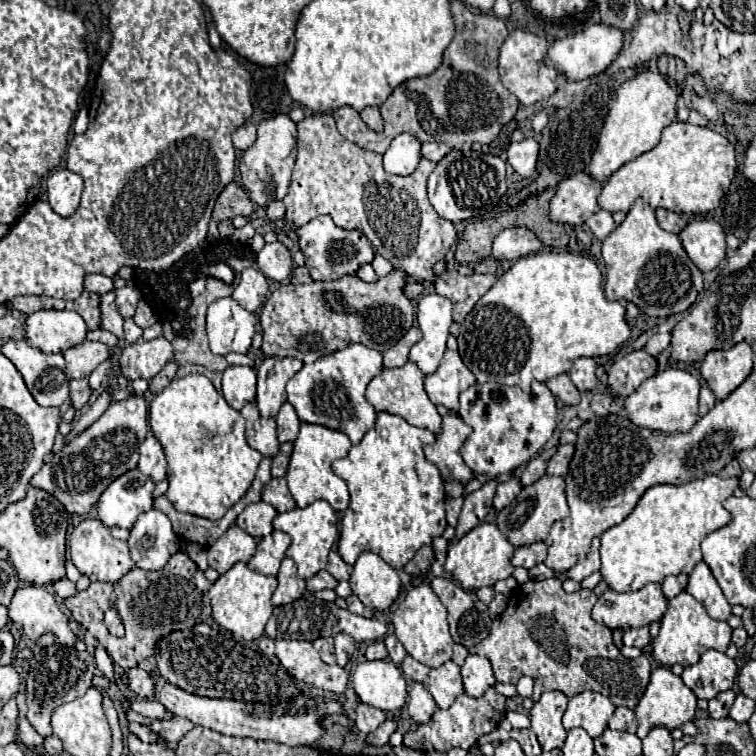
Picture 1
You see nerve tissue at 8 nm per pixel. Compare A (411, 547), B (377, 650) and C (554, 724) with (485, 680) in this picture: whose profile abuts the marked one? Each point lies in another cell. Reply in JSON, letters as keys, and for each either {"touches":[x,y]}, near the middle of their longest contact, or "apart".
{"A":"apart","B":"apart","C":"apart"}

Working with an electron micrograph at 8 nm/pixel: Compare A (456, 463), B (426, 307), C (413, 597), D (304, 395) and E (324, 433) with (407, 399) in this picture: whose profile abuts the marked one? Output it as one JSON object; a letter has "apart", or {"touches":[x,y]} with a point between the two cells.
{"A":{"touches":[441,424]},"B":{"touches":[417,366]},"C":"apart","D":{"touches":[366,388]},"E":"apart"}

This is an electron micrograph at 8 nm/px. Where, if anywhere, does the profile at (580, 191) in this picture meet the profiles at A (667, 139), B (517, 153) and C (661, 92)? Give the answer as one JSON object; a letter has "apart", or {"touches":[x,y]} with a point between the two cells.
{"A":{"touches":[598,196]},"B":"apart","C":{"touches":[593,177]}}

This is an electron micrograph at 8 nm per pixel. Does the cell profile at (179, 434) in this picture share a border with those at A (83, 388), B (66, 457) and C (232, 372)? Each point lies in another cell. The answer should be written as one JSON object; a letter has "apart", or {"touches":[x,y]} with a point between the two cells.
{"A":"apart","B":{"touches":[148,420]},"C":{"touches":[228,403]}}

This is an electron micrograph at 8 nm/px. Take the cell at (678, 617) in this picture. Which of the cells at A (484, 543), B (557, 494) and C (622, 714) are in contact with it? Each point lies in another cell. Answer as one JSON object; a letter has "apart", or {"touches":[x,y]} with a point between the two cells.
{"A":"apart","B":"apart","C":"apart"}

